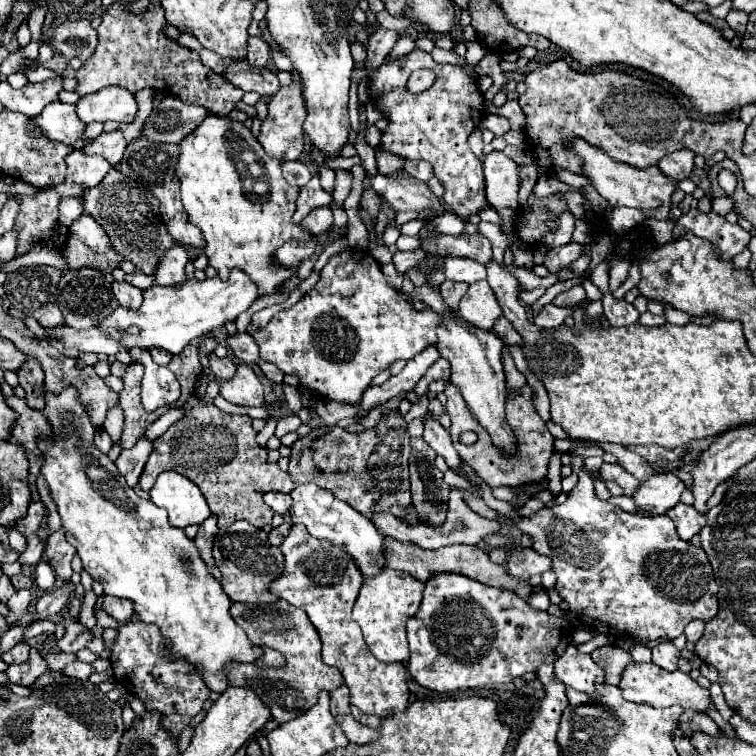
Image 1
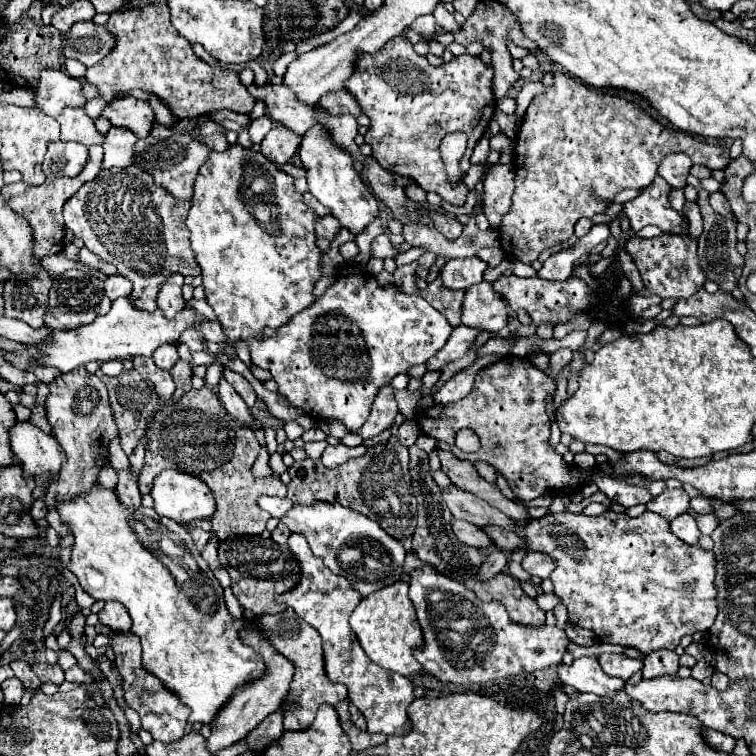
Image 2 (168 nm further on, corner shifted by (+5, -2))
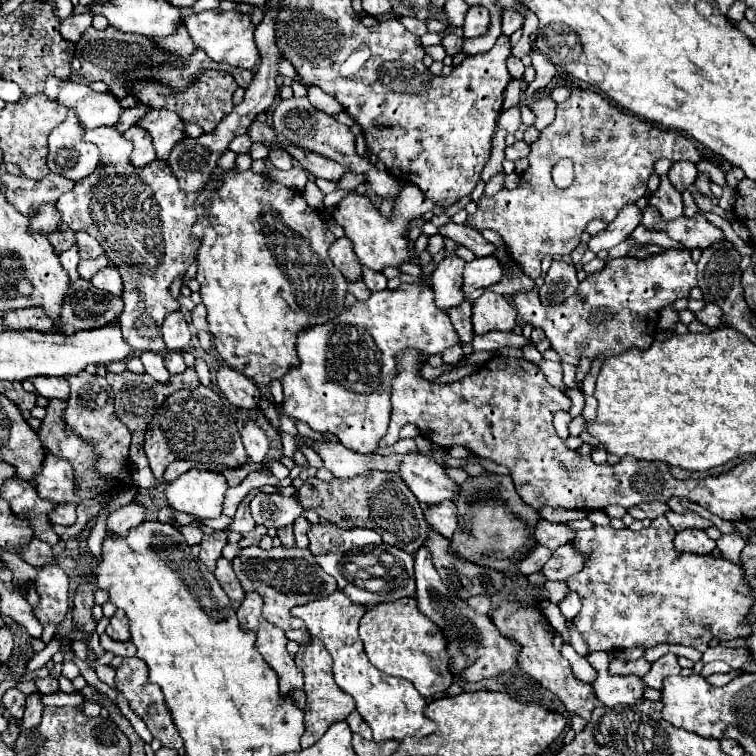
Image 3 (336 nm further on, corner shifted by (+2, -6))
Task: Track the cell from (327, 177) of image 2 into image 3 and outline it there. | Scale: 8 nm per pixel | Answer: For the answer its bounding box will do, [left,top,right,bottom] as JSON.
[331,184,437,272]

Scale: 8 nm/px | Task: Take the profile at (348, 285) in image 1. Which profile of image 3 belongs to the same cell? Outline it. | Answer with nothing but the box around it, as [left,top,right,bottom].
[281,284,459,454]

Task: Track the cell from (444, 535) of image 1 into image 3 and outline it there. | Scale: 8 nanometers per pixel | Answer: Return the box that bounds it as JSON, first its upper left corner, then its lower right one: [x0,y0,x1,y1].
[515,546,551,576]

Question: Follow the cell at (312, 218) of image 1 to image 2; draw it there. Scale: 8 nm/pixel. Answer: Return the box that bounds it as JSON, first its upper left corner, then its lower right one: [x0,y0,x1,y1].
[316,216,340,252]

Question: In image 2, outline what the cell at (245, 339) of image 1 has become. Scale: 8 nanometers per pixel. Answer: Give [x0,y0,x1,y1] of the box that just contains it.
[200,320,226,344]

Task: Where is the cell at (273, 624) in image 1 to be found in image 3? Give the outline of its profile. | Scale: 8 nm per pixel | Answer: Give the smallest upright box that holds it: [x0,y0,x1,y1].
[295,636,353,748]

